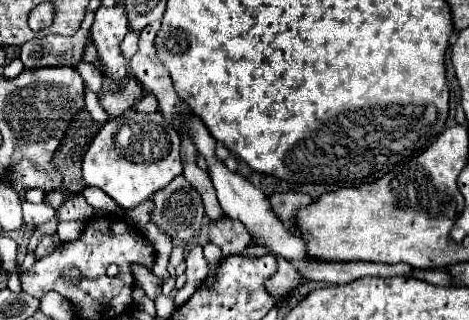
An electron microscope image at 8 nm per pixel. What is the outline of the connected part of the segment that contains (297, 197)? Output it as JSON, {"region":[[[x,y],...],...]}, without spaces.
{"region":[[[282,192],[272,193],[268,195],[268,201],[272,205],[272,213],[288,227],[290,221],[292,221],[292,215],[296,209],[300,207],[306,207],[312,203],[312,197],[310,195],[304,195],[300,192]]]}

